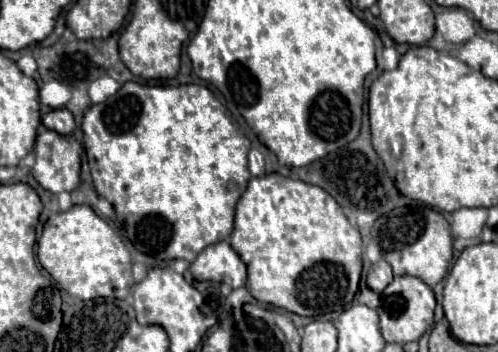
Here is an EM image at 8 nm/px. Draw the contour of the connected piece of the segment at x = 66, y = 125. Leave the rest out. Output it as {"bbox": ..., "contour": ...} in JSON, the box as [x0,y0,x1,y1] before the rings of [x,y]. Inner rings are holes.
{"bbox":[43,108,75,134],"contour":[[[67,108],[49,110],[49,112],[43,116],[43,124],[45,124],[49,130],[55,130],[55,132],[59,132],[59,134],[71,134],[73,128],[75,128],[73,114],[71,114]]]}

